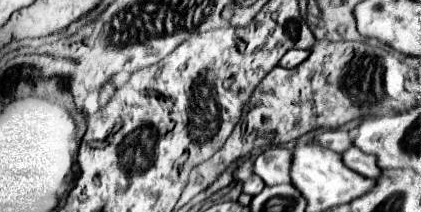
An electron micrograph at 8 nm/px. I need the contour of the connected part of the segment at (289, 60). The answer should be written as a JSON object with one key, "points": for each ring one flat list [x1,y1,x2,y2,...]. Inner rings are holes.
{"points":[[291,49,285,53,285,57,279,61,281,67,297,67,299,63,303,63,307,57,311,55,311,51,301,51,301,49]]}

